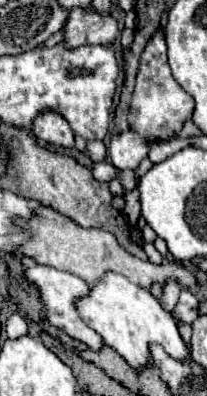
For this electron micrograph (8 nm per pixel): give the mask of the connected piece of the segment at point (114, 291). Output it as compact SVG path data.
M104 272L104 276L90 286L90 292L84 298L76 300L76 310L80 318L102 336L104 344L114 348L128 364L134 364L134 368L138 368L138 364L146 364L146 360L150 358L148 344L152 342L160 344L166 350L166 354L170 354L176 360L184 362L188 356L186 344L180 338L174 316L166 312L146 288L132 284L122 274Z

